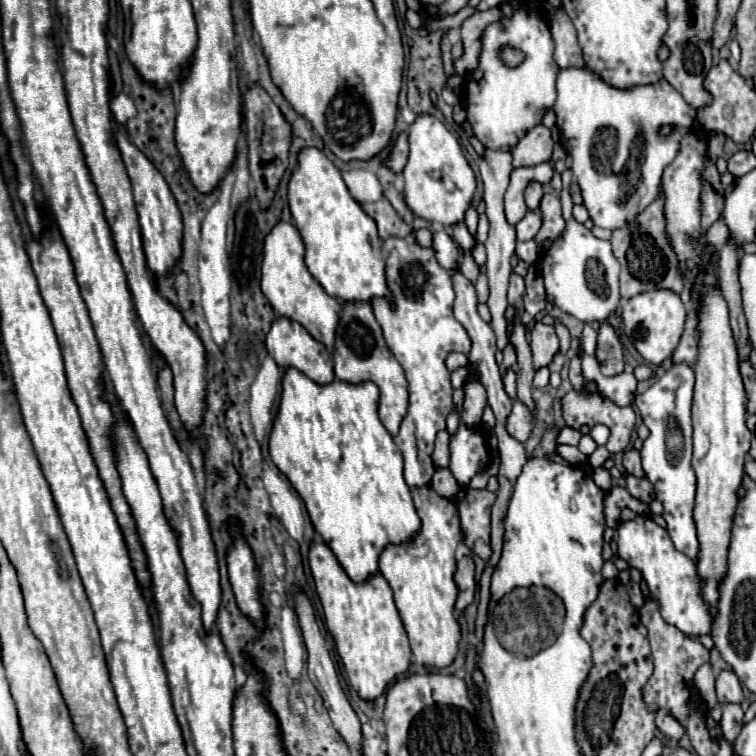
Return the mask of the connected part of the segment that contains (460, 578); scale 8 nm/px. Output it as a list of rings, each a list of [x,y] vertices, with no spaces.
[[[463,557],[463,559],[457,563],[455,583],[457,583],[457,587],[459,587],[459,597],[457,597],[455,607],[457,607],[459,611],[463,611],[469,603],[473,603],[475,589],[477,589],[477,583],[475,583],[475,563],[473,563],[471,557]]]

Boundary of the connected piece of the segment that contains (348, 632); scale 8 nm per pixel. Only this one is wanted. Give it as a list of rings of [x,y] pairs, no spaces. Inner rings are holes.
[[[321,541],[311,545],[309,565],[319,599],[323,603],[325,623],[335,639],[349,685],[361,699],[373,701],[383,695],[385,687],[411,665],[411,649],[399,611],[393,603],[393,591],[381,573],[373,575],[361,585],[353,583],[335,559],[333,551]]]

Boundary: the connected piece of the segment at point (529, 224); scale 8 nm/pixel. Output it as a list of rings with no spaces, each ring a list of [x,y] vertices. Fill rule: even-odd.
[[[527,211],[527,215],[515,225],[517,231],[517,241],[527,241],[537,235],[541,229],[541,215],[537,211]]]

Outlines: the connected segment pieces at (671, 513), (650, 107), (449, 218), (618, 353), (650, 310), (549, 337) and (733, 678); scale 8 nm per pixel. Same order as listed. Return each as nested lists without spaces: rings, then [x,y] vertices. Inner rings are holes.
[[[675,363],[669,367],[663,377],[657,379],[653,387],[635,397],[635,405],[641,413],[643,423],[649,427],[651,435],[645,439],[641,449],[645,477],[655,487],[655,497],[663,503],[663,517],[667,521],[667,531],[673,545],[697,559],[699,541],[693,521],[693,503],[695,503],[695,473],[691,467],[691,399],[693,399],[695,371],[687,363]]]
[[[567,67],[557,73],[557,99],[553,111],[567,145],[571,145],[571,169],[581,187],[583,205],[587,207],[593,223],[607,229],[623,227],[627,219],[631,219],[631,213],[637,215],[657,197],[663,169],[677,157],[681,137],[689,131],[689,127],[693,127],[697,115],[697,111],[687,105],[665,79],[651,85],[617,89],[605,83],[597,73],[589,71],[589,67]],[[665,125],[669,125],[671,131],[661,135],[661,127]]]
[[[419,115],[409,129],[409,147],[409,161],[403,171],[403,195],[407,207],[417,217],[441,223],[445,227],[461,223],[475,195],[477,181],[455,135],[433,115]]]
[[[603,323],[599,329],[597,359],[603,375],[619,375],[623,371],[623,347],[609,323]]]
[[[657,289],[657,291],[645,291],[645,295],[635,295],[633,299],[627,299],[623,303],[623,327],[627,337],[633,341],[635,349],[639,355],[651,363],[659,365],[667,357],[673,355],[679,337],[683,333],[683,323],[685,323],[685,305],[681,303],[679,295],[667,289]]]
[[[535,323],[535,327],[529,333],[529,345],[533,351],[533,367],[541,369],[547,367],[555,353],[559,351],[559,339],[555,335],[553,325],[543,325],[543,323]]]
[[[721,671],[715,679],[715,685],[717,685],[717,697],[719,697],[721,705],[727,705],[727,703],[739,703],[741,705],[745,701],[743,687],[741,687],[741,683],[733,671]]]

